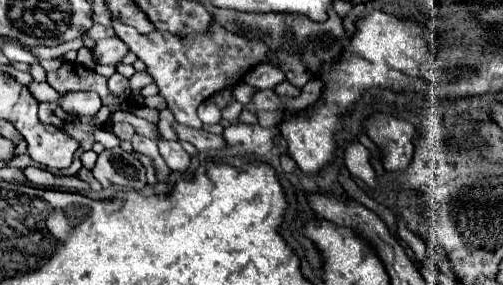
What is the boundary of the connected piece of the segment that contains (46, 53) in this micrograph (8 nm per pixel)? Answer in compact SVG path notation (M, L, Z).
M83 39L67 41L67 43L59 45L59 47L27 47L27 45L23 45L23 47L25 47L27 51L31 51L37 59L51 59L51 57L61 57L61 55L65 55L65 53L71 51L71 49L79 51L79 49L83 47Z

